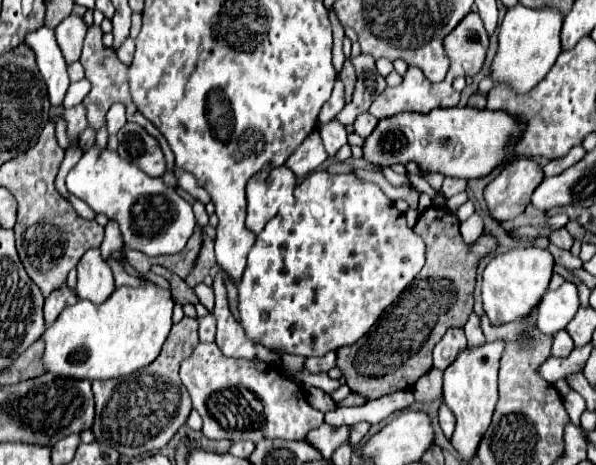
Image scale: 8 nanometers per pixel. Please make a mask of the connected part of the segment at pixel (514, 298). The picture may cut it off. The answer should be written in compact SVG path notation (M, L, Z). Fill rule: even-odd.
M539 246L513 248L509 252L497 254L483 270L483 310L489 316L491 324L525 318L543 298L553 274L553 266L555 260L551 252Z

